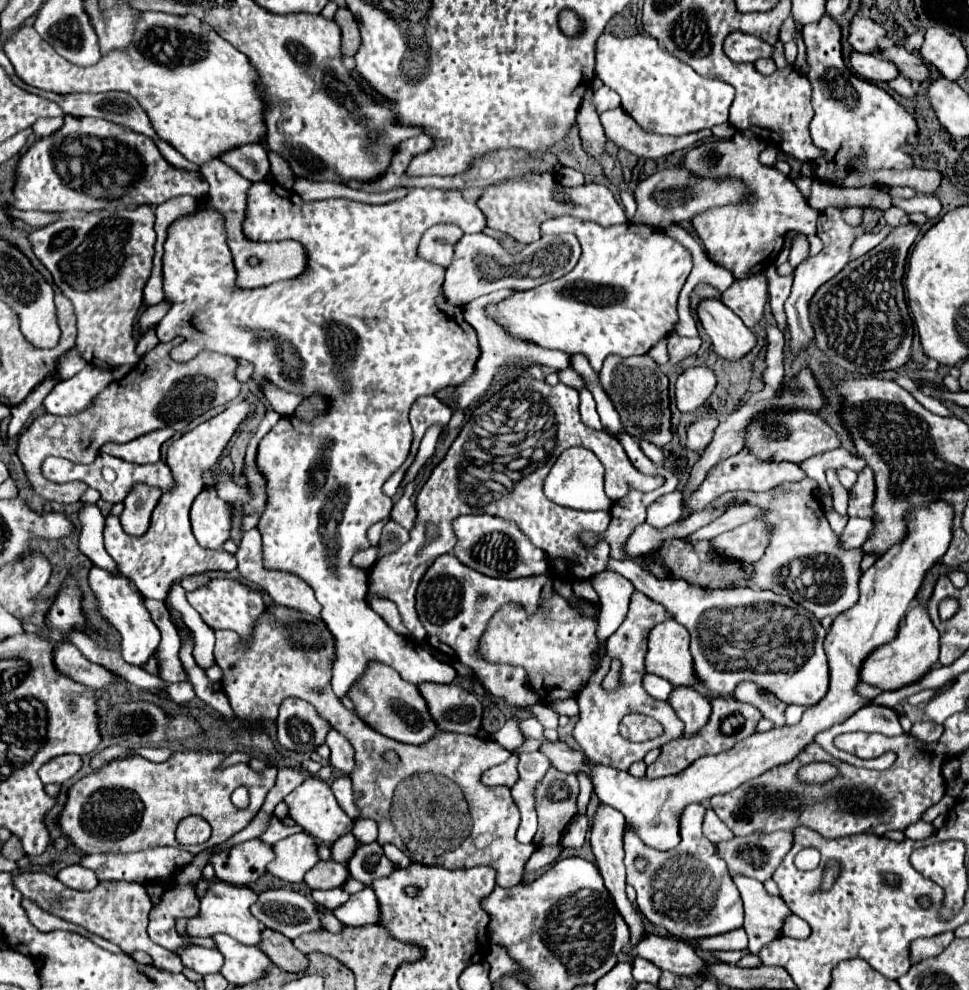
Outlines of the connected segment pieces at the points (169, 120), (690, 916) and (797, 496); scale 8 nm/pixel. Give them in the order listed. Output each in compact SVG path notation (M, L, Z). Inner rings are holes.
M145 12L141 16L141 20L137 22L137 30L135 30L135 36L133 36L133 42L131 42L131 50L127 54L123 52L111 52L107 56L101 58L99 64L95 66L89 66L89 68L79 68L79 66L71 66L67 64L67 60L63 60L51 44L47 44L43 38L39 38L39 34L35 34L35 28L33 26L23 26L19 28L5 44L5 54L7 58L11 60L17 76L29 84L29 86L35 86L35 88L41 88L41 90L49 90L49 92L109 92L109 90L121 90L121 92L129 92L131 96L135 96L139 100L139 104L147 110L149 118L151 118L151 124L155 128L155 132L159 134L159 138L163 138L165 142L171 144L178 152L180 152L185 158L189 158L189 161L201 165L207 160L213 160L213 158L219 158L221 154L229 152L229 150L235 150L243 144L257 144L257 142L263 142L267 138L267 126L265 126L265 112L269 110L267 102L263 100L263 96L259 94L259 86L257 86L257 70L249 64L249 58L245 54L241 54L237 48L233 48L227 40L223 40L211 26L205 26L199 18L195 16L171 16L171 14L165 14L165 12Z
M691 804L679 814L681 844L667 852L645 846L635 830L631 830L627 824L623 834L627 882L637 890L639 910L649 922L655 922L667 932L689 940L715 936L743 926L743 906L739 890L727 874L727 866L723 866L723 860L715 854L715 844L711 844L701 832L703 810L705 808L701 804ZM637 856L643 856L649 862L645 872L637 872L633 866Z
M803 478L795 484L783 484L769 492L733 492L723 494L721 500L713 502L709 508L719 508L733 498L743 498L751 506L763 506L769 512L761 518L773 528L771 542L759 562L755 562L755 572L751 576L751 586L763 590L773 590L777 594L791 596L801 606L807 606L815 616L839 616L849 610L859 600L857 582L861 578L861 548L843 548L839 536L831 530L819 498L813 496L817 482Z

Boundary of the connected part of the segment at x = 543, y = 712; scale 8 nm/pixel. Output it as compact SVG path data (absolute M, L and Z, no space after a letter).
M543 704L531 706L529 710L531 710L531 714L533 714L533 716L537 716L537 718L541 720L541 724L543 724L545 728L557 728L557 722L559 722L559 714L557 714L557 712L553 712L553 710L545 708Z

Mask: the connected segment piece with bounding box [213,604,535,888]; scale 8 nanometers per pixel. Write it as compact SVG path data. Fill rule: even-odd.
M279 604L267 606L259 622L255 622L253 638L247 644L243 644L233 630L215 630L215 639L214 659L223 672L221 688L239 720L245 720L249 726L275 722L279 704L295 696L311 702L319 714L353 744L357 762L351 774L353 792L361 808L361 818L375 818L375 822L379 822L379 844L391 842L413 862L423 864L441 864L447 868L493 866L497 870L497 884L503 888L521 882L525 862L535 846L521 844L515 838L519 808L511 798L511 790L507 786L489 788L481 782L483 772L505 762L511 752L495 740L481 740L469 734L445 732L427 742L427 746L411 746L375 732L333 694L331 666L335 660L335 638L325 622L295 608ZM315 632L325 632L325 650ZM387 750L399 756L397 764L389 764L383 758Z

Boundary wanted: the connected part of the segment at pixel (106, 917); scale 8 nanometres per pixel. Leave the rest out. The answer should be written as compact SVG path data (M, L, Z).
M19 872L19 874L15 874L15 888L23 896L35 900L41 908L45 908L73 924L79 924L97 936L103 936L105 940L111 940L113 944L121 946L121 950L125 954L143 950L153 958L153 964L157 968L169 970L169 972L183 970L183 962L177 954L163 950L159 944L151 942L151 938L147 936L151 902L145 892L145 886L131 884L131 882L99 882L95 890L79 892L79 890L71 890L71 888L63 886L57 878L53 878L45 872Z

